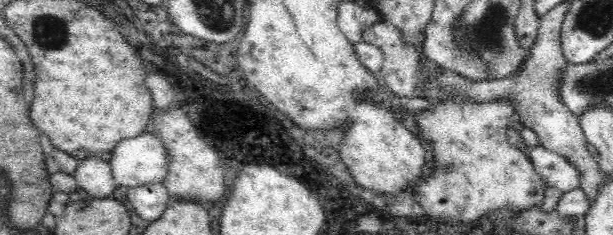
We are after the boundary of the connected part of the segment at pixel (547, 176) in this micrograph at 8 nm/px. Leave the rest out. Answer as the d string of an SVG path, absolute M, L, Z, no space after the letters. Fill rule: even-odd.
M540 144L536 147L529 146L529 157L537 175L541 175L545 190L555 188L561 194L569 192L579 186L579 171L567 162L563 156L549 152Z

